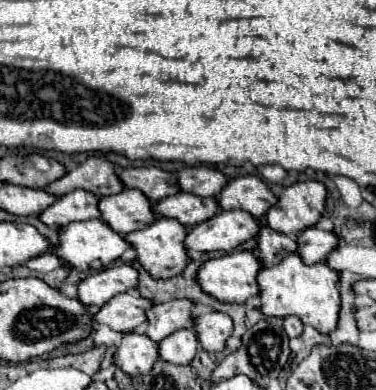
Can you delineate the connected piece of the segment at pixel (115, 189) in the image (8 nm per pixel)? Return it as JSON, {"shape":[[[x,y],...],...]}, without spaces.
{"shape":[[[88,157],[82,165],[68,171],[64,177],[46,185],[44,191],[62,197],[74,189],[84,189],[94,195],[116,195],[124,187],[114,173],[114,165],[102,157]]]}

